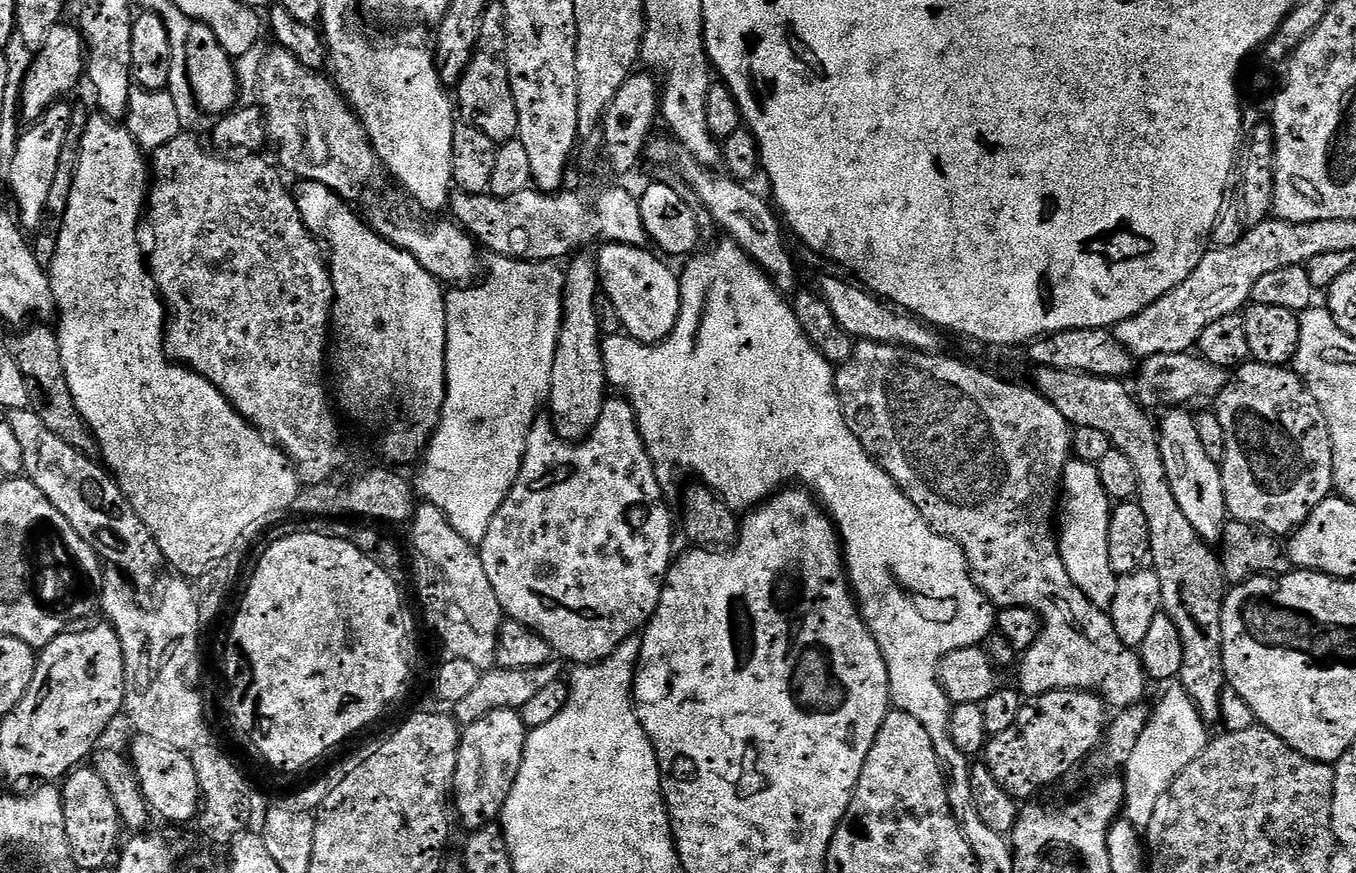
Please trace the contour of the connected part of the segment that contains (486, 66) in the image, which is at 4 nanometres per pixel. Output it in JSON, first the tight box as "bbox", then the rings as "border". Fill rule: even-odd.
{"bbox":[454,2,520,145],"border":[[[493,2],[486,10],[476,53],[455,89],[454,96],[458,101],[458,112],[463,123],[473,124],[475,128],[482,130],[482,134],[486,134],[486,138],[495,140],[497,145],[517,139],[520,118],[508,73],[508,31],[503,3]]]}

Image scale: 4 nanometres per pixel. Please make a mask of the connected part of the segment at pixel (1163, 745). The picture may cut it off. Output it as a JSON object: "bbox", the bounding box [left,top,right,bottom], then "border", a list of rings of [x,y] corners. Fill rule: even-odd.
{"bbox":[1122,682,1210,830],"border":[[[1176,682],[1165,688],[1168,689],[1164,692],[1164,701],[1156,710],[1154,708],[1151,720],[1138,738],[1138,744],[1122,776],[1126,819],[1141,830],[1147,829],[1150,818],[1154,818],[1154,806],[1158,806],[1158,798],[1162,798],[1174,778],[1178,778],[1178,774],[1182,774],[1182,770],[1186,770],[1186,766],[1190,766],[1190,762],[1202,754],[1210,739],[1209,725],[1200,717],[1200,711],[1196,709],[1184,685]]]}

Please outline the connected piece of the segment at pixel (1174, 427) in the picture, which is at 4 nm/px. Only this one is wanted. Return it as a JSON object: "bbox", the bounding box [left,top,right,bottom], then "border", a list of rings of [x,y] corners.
{"bbox":[1162,407,1228,542],"border":[[[1183,407],[1174,408],[1163,413],[1162,447],[1164,449],[1164,465],[1170,488],[1174,490],[1174,498],[1190,524],[1198,530],[1198,534],[1209,542],[1220,542],[1224,539],[1224,525],[1228,523],[1228,507],[1226,494],[1222,486],[1222,468],[1210,454],[1199,437],[1197,417],[1191,416]]]}

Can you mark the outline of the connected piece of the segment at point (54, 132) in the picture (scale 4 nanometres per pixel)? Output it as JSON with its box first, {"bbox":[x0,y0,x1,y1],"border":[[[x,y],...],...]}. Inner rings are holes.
{"bbox":[9,102,73,232],"border":[[[57,102],[43,115],[40,120],[29,125],[20,135],[16,144],[15,154],[9,159],[10,186],[18,204],[16,214],[20,226],[28,232],[39,231],[43,227],[47,215],[46,204],[56,177],[60,154],[66,142],[73,107]]]}

